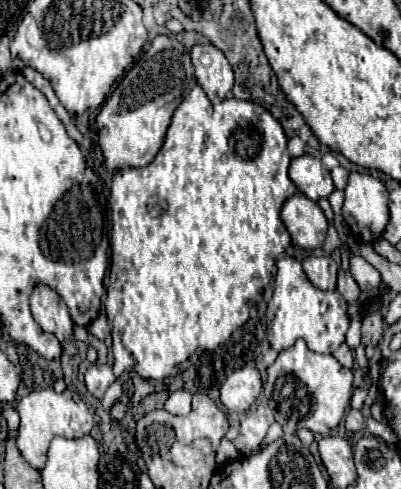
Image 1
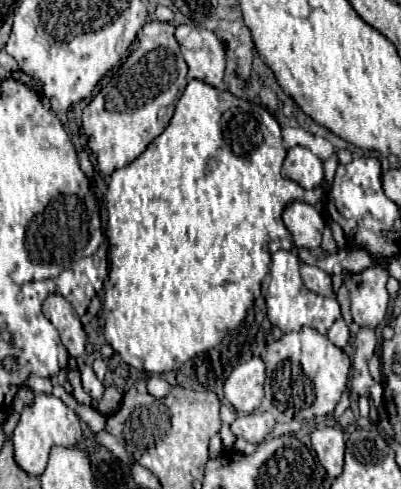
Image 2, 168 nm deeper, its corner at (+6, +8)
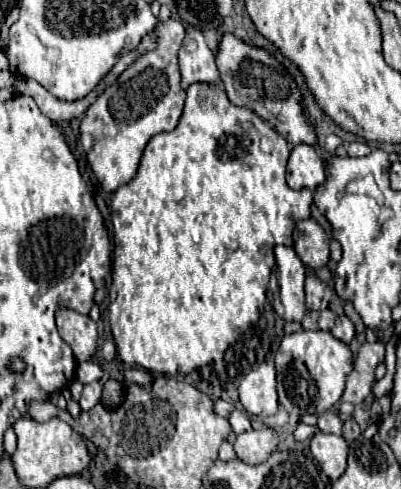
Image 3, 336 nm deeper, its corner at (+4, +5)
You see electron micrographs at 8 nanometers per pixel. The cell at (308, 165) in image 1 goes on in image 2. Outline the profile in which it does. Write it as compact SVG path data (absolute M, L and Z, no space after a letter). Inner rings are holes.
M293 146L287 150L283 162L283 176L297 182L305 190L313 190L323 180L323 162L305 146Z

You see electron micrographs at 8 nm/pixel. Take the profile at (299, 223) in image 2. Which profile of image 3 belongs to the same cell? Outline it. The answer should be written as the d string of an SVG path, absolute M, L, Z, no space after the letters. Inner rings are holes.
M309 217L295 223L293 241L295 253L307 267L319 269L329 261L329 239L315 219Z

